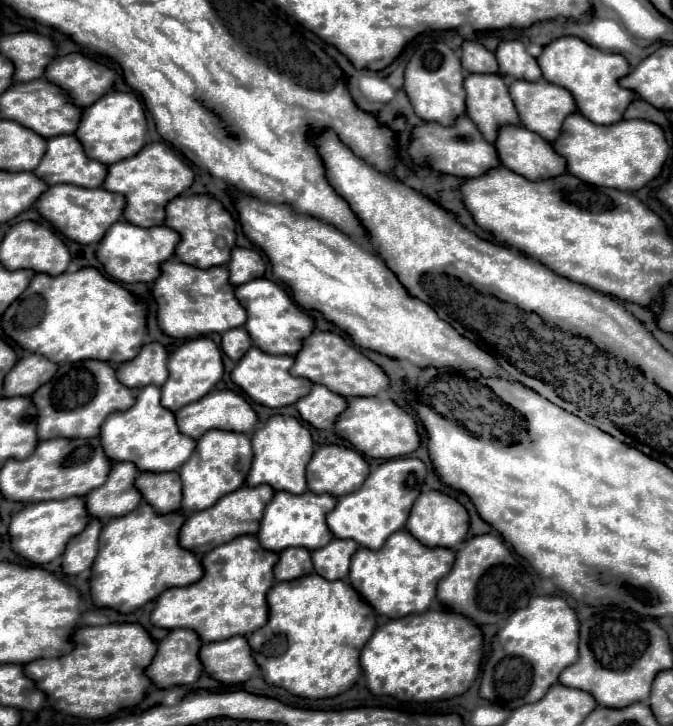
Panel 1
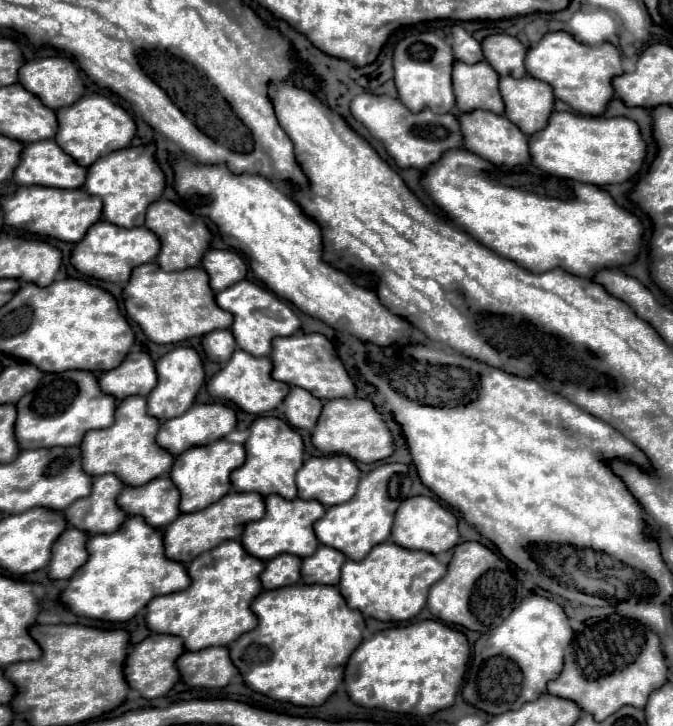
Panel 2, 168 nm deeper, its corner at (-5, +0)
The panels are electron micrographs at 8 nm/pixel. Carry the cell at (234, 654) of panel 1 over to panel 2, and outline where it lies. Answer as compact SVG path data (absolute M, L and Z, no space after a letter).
M207 647L201 651L185 651L179 657L179 671L193 687L221 689L237 675L237 667L229 659L227 647Z

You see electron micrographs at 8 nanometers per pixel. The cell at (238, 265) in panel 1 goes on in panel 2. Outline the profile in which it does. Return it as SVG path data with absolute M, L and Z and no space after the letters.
M211 249L203 257L203 269L211 277L211 287L219 293L227 287L243 281L249 273L249 265L245 259L235 251L223 251L223 249Z

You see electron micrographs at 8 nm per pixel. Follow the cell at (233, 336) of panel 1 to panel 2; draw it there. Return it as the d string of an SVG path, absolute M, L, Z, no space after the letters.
M229 329L211 331L203 337L203 349L211 361L225 365L229 361L229 355L233 355L233 351L237 349L237 341L233 339L233 333Z

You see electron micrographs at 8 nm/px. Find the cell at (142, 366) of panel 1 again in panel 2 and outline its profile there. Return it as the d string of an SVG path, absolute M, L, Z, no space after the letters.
M131 351L119 367L99 377L99 385L105 393L115 395L119 401L131 395L147 397L149 391L157 387L155 361L147 351Z

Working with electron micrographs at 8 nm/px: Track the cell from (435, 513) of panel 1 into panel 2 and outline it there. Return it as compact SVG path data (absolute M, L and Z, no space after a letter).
M419 495L419 497L405 499L395 513L391 541L405 547L405 549L417 549L417 551L427 551L427 553L435 553L435 555L449 551L459 541L457 517L455 517L453 511L443 507L441 501L435 499L435 497Z

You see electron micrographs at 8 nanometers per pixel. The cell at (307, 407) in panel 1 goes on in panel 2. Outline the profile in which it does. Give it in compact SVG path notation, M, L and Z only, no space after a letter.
M293 387L289 397L283 401L285 415L291 427L313 431L313 423L317 423L317 415L321 415L321 399L309 395L309 391L301 391L301 387Z

